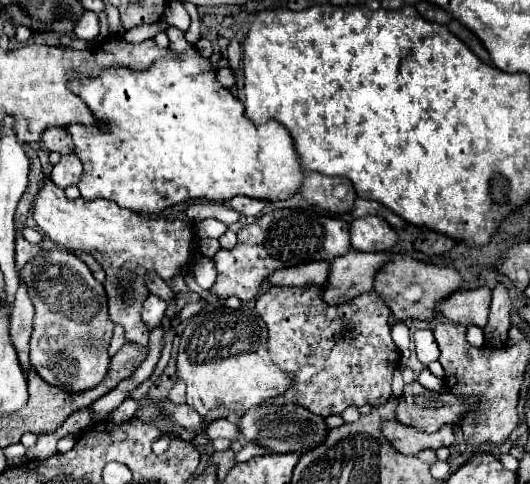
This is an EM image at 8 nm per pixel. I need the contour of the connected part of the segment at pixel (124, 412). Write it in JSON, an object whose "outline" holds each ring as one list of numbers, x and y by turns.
{"outline":[[131,398,125,400,117,410,111,412,111,420,113,420,113,424,121,424,121,422,125,422,127,418,133,418,137,406,139,406,137,400,131,400]]}

